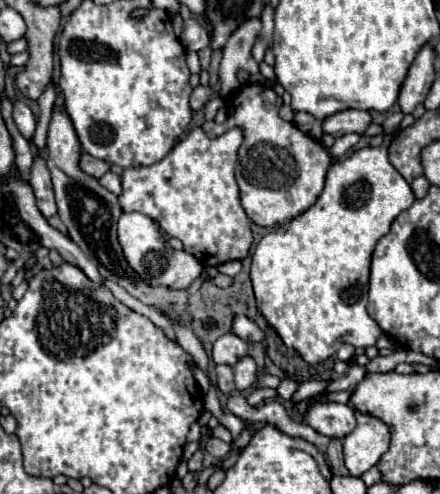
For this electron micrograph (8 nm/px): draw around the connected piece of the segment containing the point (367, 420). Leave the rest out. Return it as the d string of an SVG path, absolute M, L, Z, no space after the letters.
M356 410L356 428L344 438L344 462L352 476L362 476L376 466L390 448L390 428L376 416Z

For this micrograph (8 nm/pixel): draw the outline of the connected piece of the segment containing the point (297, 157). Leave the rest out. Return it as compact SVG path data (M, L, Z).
M264 84L242 86L228 104L226 122L204 122L202 126L210 138L218 138L218 130L228 128L244 130L244 142L238 148L236 160L236 182L242 208L254 224L270 228L278 222L288 222L316 202L332 158L314 138L278 116L276 92L272 88Z

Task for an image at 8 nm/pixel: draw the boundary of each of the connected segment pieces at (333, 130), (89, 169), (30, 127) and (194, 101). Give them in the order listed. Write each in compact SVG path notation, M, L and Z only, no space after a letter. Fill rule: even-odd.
M342 110L334 116L328 116L322 122L326 134L340 138L344 134L364 134L366 128L372 124L372 116L366 110Z
M82 152L82 158L80 158L80 164L82 164L82 170L94 178L102 178L110 168L112 164L106 162L106 160L98 160L86 152Z
M22 100L14 104L14 122L16 122L20 134L26 140L32 140L34 128L36 128L36 120L34 120L34 114L32 114L30 106L26 102L22 102Z
M198 86L198 88L194 88L192 94L190 94L190 108L192 108L192 112L198 112L208 102L210 94L212 94L210 86Z

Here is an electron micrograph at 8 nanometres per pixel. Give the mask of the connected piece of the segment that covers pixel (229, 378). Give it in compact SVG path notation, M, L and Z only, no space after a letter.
M218 364L216 366L216 380L218 380L218 388L224 394L232 394L236 390L234 374L232 374L232 368L228 364Z

